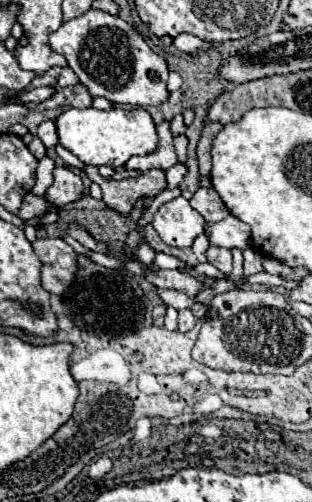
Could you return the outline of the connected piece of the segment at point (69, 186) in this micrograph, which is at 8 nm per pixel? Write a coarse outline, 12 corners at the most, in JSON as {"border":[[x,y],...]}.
{"border":[[69,167],[53,169],[45,197],[57,207],[83,195],[81,177]]}

